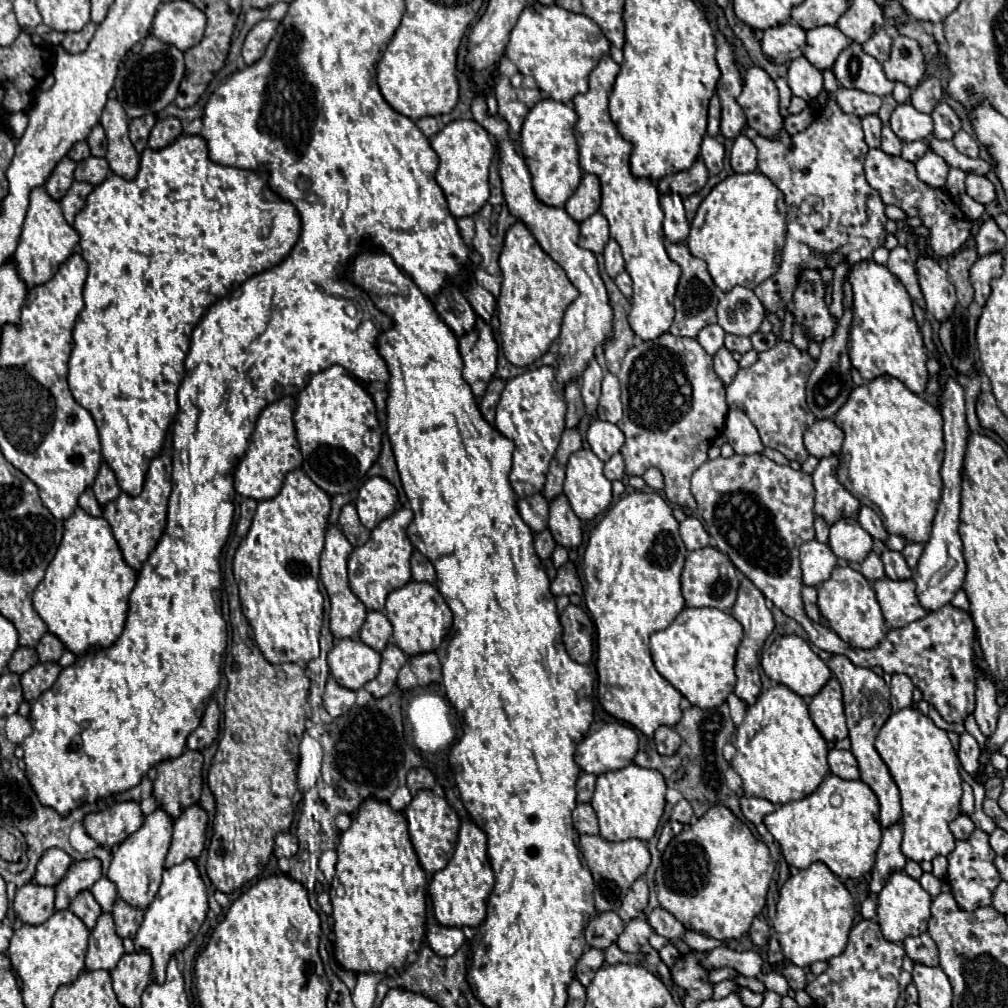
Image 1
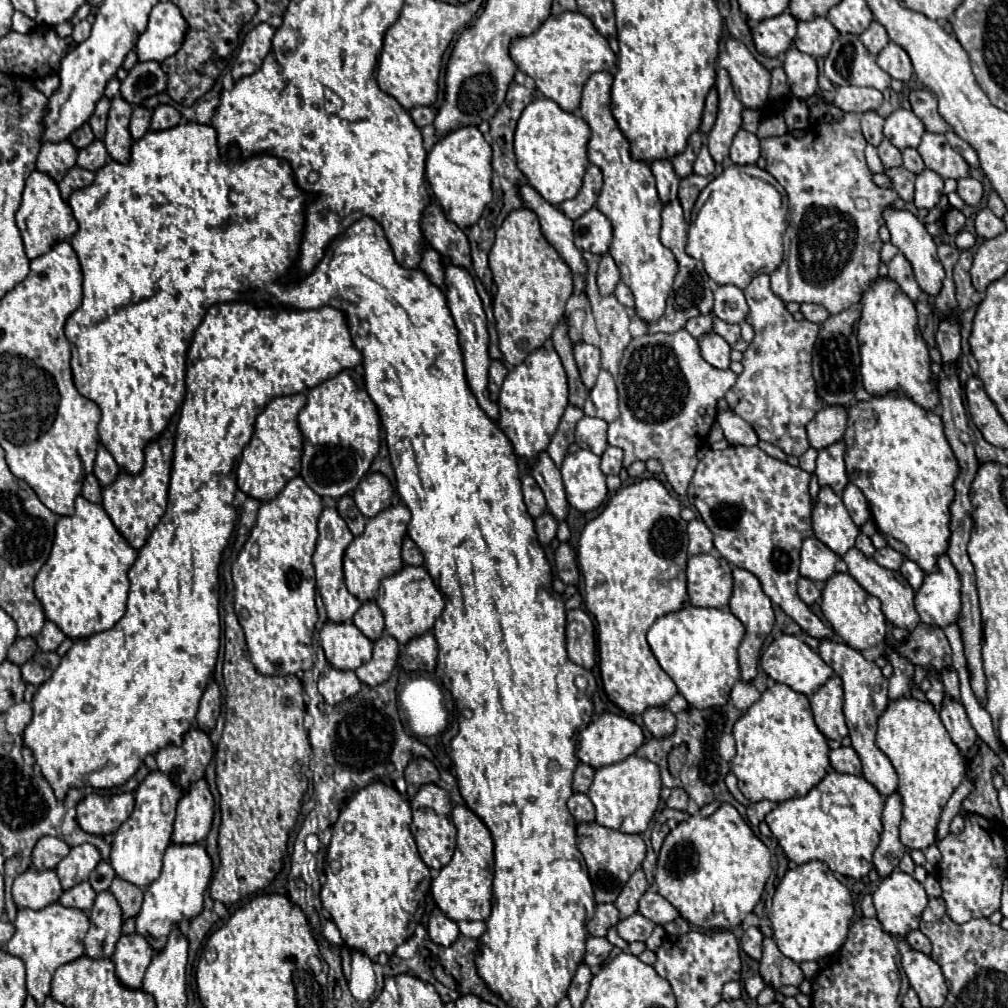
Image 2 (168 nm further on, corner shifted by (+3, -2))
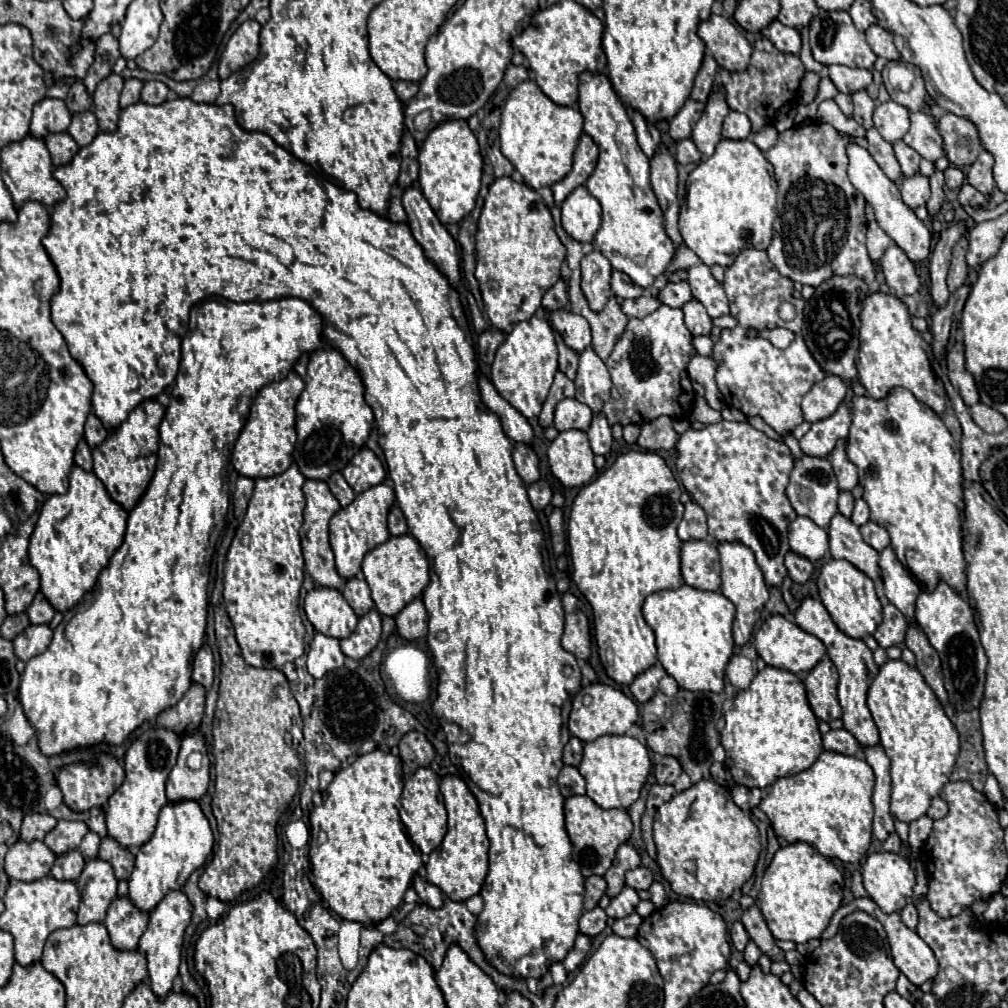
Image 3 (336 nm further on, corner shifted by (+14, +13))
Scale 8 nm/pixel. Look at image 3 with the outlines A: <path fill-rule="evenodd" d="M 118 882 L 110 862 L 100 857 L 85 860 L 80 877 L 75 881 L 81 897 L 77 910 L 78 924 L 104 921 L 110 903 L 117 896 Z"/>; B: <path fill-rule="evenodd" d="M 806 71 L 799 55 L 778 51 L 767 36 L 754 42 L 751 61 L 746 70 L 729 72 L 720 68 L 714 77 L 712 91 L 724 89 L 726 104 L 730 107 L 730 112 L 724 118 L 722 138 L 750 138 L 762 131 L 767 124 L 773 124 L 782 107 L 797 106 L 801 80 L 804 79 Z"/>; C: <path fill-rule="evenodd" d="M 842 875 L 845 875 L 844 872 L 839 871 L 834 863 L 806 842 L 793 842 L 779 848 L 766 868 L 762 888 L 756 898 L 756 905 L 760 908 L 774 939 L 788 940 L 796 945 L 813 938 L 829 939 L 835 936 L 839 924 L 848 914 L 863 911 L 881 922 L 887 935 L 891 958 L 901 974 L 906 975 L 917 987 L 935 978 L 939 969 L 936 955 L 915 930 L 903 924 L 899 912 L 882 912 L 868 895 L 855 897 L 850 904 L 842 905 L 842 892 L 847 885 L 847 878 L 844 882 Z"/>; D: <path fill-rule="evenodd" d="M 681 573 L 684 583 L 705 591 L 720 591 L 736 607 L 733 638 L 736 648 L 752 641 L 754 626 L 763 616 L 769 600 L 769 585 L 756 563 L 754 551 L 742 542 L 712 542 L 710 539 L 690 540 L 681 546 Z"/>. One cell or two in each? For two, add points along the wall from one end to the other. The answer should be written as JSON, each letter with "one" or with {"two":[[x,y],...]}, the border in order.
{"A":"one","B":{"two":[[730,110],[741,111],[749,120],[753,133]]},"C":{"two":[[841,904],[821,932],[821,937]]},"D":{"two":[[716,542],[720,564],[719,590]]}}

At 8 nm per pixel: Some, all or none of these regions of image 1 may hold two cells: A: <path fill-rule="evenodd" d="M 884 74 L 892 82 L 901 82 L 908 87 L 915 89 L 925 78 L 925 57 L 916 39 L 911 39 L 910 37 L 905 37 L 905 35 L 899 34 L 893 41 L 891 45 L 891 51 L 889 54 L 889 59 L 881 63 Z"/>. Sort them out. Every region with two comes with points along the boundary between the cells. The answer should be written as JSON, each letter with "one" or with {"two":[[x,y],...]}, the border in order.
{"A":"one"}

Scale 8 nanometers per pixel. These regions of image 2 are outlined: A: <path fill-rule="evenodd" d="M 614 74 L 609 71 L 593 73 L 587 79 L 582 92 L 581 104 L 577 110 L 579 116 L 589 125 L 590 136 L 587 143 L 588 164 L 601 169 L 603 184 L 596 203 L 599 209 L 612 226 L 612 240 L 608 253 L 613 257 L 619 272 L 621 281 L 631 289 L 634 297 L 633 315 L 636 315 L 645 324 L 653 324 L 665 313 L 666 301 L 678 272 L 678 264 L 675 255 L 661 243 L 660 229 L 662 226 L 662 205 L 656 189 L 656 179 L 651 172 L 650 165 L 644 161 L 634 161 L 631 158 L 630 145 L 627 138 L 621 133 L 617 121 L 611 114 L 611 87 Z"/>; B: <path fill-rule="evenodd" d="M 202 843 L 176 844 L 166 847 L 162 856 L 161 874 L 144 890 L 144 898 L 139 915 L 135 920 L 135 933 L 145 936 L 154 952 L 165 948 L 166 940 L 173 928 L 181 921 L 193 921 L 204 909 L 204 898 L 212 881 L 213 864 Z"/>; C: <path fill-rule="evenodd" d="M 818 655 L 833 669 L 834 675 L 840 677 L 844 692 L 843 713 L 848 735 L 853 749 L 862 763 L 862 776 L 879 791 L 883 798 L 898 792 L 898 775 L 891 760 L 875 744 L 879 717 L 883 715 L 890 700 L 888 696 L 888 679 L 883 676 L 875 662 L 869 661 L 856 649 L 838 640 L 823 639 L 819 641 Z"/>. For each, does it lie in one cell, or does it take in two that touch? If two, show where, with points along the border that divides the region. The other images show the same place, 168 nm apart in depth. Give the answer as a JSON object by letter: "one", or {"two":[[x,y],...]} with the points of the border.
{"A":"one","B":"one","C":"one"}

